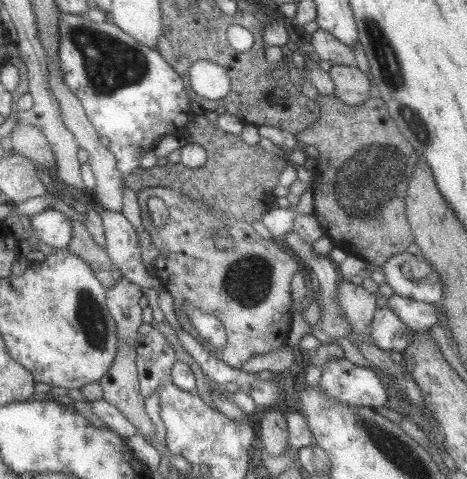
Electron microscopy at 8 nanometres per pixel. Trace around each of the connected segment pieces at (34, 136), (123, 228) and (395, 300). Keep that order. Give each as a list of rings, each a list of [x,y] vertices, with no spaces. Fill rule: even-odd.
[[[16,122],[10,134],[13,142],[13,152],[30,158],[38,166],[51,169],[57,162],[41,128]]]
[[[106,209],[100,213],[106,237],[106,253],[130,282],[158,291],[163,284],[148,275],[142,260],[140,237],[135,226],[121,213]]]
[[[392,295],[387,298],[387,305],[404,321],[404,324],[415,331],[424,331],[429,329],[440,318],[445,318],[446,310],[436,309],[434,303],[420,302],[405,296]],[[443,312],[443,317],[440,314]]]

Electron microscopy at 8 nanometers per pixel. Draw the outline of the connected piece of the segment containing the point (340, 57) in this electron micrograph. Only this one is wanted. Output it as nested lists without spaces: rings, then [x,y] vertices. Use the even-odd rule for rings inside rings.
[[[318,29],[313,34],[312,46],[315,50],[314,55],[331,65],[357,66],[353,50],[324,30]]]

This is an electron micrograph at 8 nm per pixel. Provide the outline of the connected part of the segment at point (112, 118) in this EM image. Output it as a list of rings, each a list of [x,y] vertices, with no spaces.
[[[62,13],[59,24],[59,59],[65,83],[78,97],[88,120],[100,136],[110,140],[109,149],[116,157],[118,170],[124,177],[141,166],[141,156],[153,150],[163,136],[182,136],[194,114],[190,108],[183,78],[160,55],[134,40],[110,20],[92,22],[87,14]]]

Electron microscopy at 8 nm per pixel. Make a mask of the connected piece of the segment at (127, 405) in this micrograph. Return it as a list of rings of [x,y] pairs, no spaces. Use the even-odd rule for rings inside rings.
[[[119,341],[119,349],[108,372],[99,380],[103,399],[116,408],[144,437],[157,438],[156,426],[146,413],[137,371],[134,342]]]

